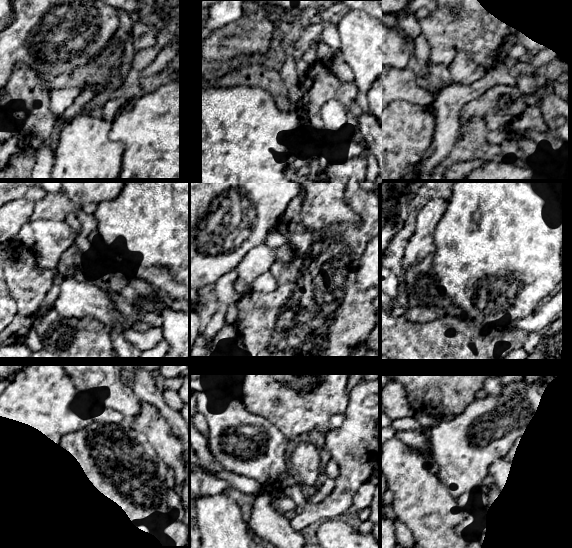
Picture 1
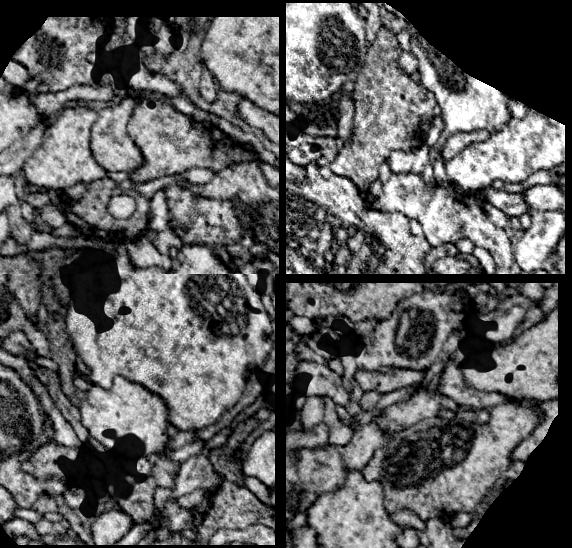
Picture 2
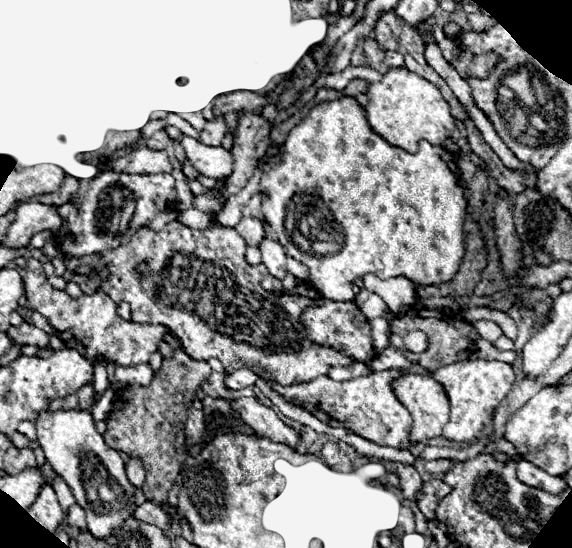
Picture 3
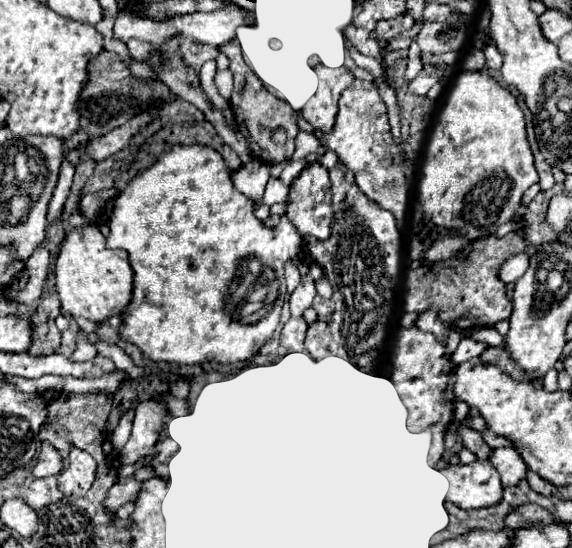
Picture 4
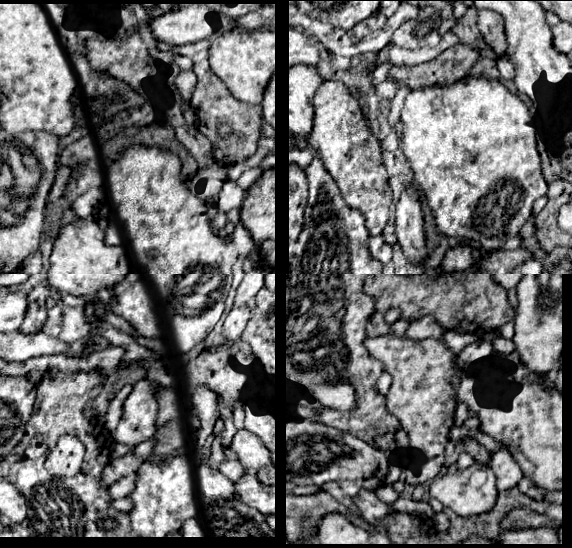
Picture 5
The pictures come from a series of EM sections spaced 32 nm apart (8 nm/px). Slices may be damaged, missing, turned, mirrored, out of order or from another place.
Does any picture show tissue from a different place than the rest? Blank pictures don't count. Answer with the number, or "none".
none

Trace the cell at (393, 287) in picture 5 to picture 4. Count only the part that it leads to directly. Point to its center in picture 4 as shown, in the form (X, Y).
(466, 291)

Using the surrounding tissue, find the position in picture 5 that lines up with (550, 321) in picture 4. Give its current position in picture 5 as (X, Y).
(551, 323)

